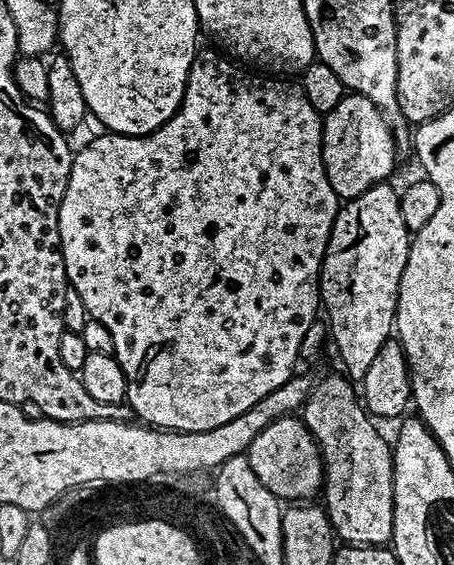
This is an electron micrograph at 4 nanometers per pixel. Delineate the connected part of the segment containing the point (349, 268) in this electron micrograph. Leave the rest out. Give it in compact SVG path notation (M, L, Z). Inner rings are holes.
M391 183L375 184L347 201L337 211L336 221L330 230L324 261L320 267L320 304L326 315L327 331L331 343L336 343L336 352L344 363L343 371L358 382L366 374L370 361L382 350L382 342L393 335L398 306L398 290L402 282L402 270L406 270L410 233L402 222L400 192L391 188Z

